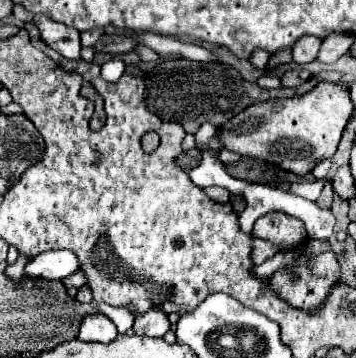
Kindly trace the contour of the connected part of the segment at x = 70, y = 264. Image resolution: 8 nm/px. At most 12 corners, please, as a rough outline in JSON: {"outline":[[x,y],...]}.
{"outline":[[47,250],[25,264],[23,278],[61,280],[77,272],[73,252]]}

